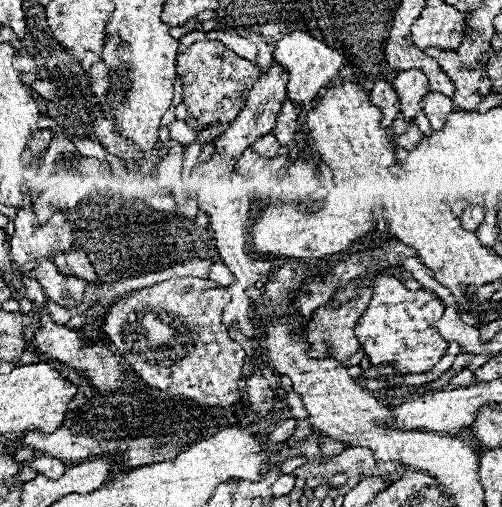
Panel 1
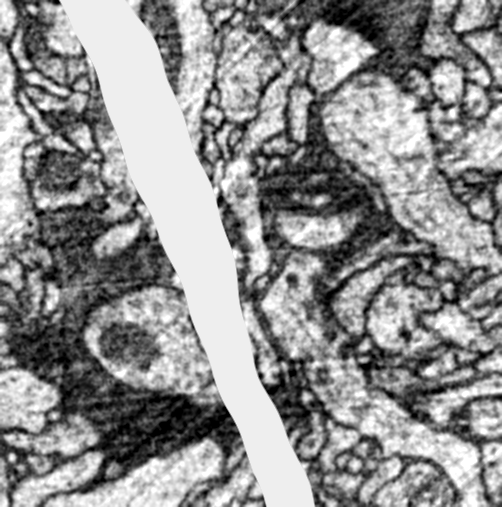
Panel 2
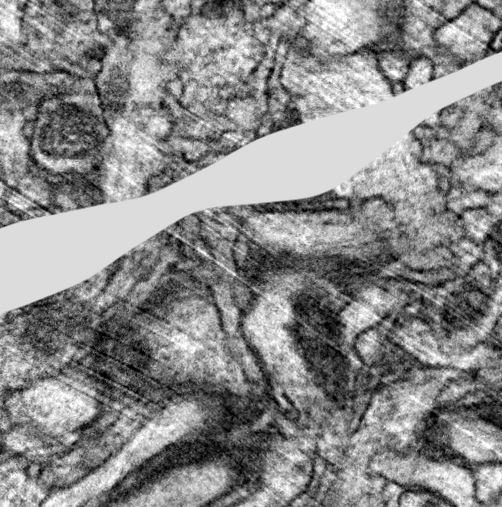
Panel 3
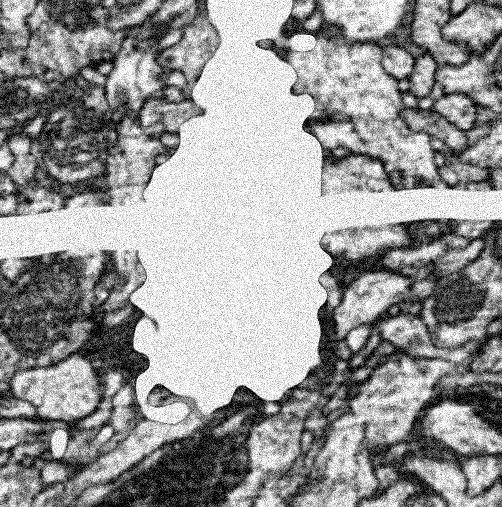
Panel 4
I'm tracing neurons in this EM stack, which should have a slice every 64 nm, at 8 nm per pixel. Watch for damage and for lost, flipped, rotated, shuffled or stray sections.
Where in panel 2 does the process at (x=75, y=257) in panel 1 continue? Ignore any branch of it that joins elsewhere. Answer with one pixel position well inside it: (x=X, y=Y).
(x=36, y=255)

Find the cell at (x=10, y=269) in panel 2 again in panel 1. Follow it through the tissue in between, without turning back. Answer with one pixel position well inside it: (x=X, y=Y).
(x=68, y=292)

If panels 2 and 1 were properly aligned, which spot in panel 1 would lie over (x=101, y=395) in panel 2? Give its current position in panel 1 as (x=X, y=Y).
(x=123, y=390)

